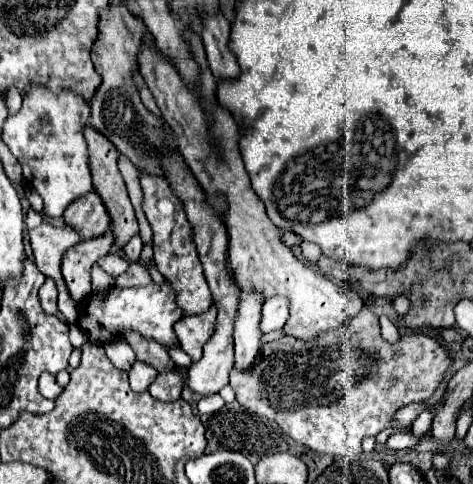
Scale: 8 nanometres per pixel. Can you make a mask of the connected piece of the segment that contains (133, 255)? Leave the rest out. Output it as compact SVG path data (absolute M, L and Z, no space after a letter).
M136 234L126 242L126 258L130 262L138 262L140 250L142 250L142 240L140 240L140 234Z

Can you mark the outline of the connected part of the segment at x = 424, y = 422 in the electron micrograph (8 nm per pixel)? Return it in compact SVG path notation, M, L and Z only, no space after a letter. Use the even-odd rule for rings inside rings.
M436 402L432 408L424 410L424 412L414 420L414 424L412 424L412 434L416 436L416 440L422 440L422 438L426 436L426 432L428 432L428 428L430 428L430 422L432 422L434 412L436 412L438 406L440 406L440 402Z

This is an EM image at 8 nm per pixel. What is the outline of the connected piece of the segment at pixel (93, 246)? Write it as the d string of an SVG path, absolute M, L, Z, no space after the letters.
M112 230L80 242L80 246L74 246L64 254L64 264L62 264L62 274L68 284L68 290L76 302L80 302L84 296L92 292L90 288L90 268L92 264L106 256L114 246L114 234Z

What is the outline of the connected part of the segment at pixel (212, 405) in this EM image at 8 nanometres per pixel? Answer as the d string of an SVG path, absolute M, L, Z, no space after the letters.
M218 394L206 396L206 398L202 398L202 400L198 402L198 410L200 410L200 412L206 412L206 414L212 414L212 412L220 410L222 406L224 406L224 400L218 400Z

